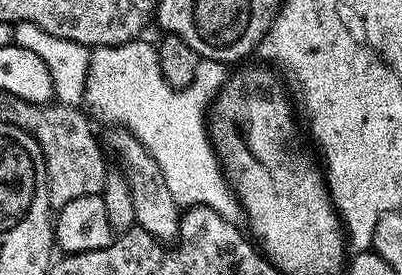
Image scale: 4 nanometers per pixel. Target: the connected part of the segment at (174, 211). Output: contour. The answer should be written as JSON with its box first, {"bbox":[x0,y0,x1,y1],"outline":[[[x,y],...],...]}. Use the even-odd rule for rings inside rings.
{"bbox":[106,125,182,244],"outline":[[[116,125],[109,131],[112,132],[108,135],[108,143],[106,139],[106,147],[111,158],[113,155],[120,162],[118,170],[124,176],[124,180],[128,182],[130,197],[134,197],[136,226],[153,235],[155,239],[159,239],[161,243],[171,244],[180,234],[182,208],[174,201],[174,197],[166,185],[166,177],[162,177],[162,169],[158,169],[158,163],[154,161],[154,157],[150,157],[146,145],[142,145],[129,128]]]}

